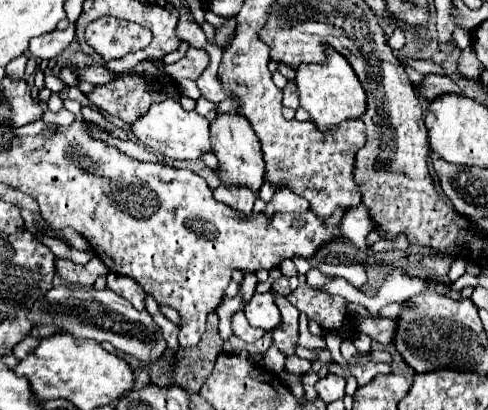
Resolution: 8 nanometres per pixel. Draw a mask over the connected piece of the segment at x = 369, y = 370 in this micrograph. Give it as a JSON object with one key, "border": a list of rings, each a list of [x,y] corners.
{"border":[[[368,362],[368,364],[364,364],[364,366],[362,366],[362,364],[352,366],[352,374],[356,376],[358,386],[364,386],[364,384],[366,384],[366,382],[370,382],[374,376],[378,376],[378,374],[388,374],[388,372],[392,372],[388,364]]]}

